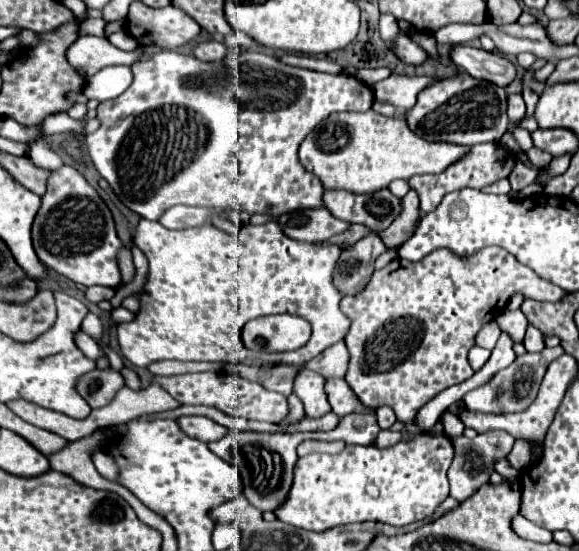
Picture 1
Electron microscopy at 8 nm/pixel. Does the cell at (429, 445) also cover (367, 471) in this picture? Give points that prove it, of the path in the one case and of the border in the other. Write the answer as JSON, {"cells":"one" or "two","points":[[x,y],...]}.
{"cells":"one","points":[[403,463],[380,465]]}

